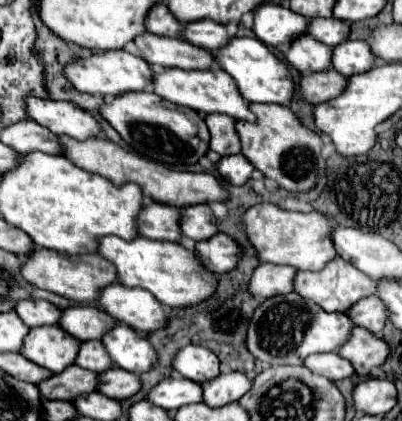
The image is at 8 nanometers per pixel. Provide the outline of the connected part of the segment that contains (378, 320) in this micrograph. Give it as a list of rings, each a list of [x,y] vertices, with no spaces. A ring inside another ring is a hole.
[[[370,295],[370,297],[364,297],[358,303],[354,303],[348,311],[348,317],[352,319],[354,325],[364,327],[370,333],[378,335],[386,321],[386,307],[376,295]]]

